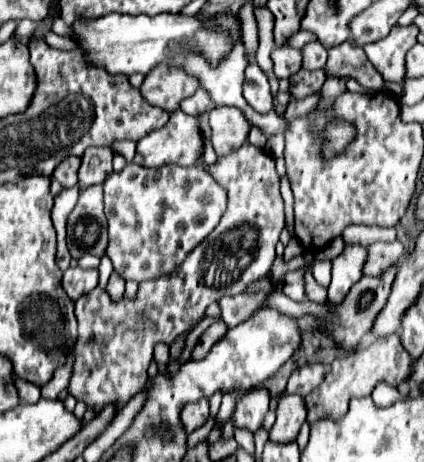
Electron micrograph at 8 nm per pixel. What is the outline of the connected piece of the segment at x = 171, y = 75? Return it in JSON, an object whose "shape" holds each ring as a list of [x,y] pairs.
{"shape":[[[163,63],[163,67],[155,67],[155,71],[145,77],[139,93],[147,103],[171,113],[179,109],[179,103],[193,95],[197,87],[199,81],[193,75],[185,75],[183,69]]]}

